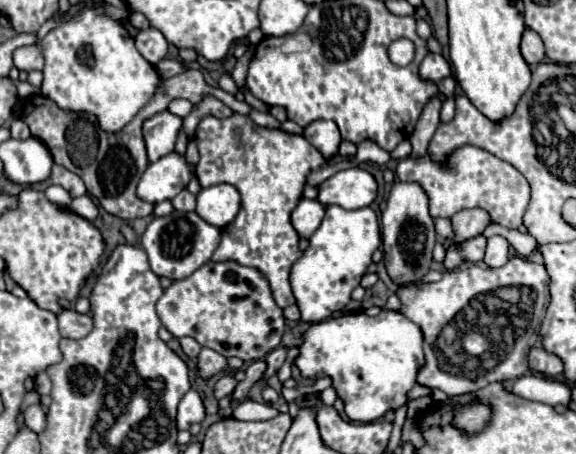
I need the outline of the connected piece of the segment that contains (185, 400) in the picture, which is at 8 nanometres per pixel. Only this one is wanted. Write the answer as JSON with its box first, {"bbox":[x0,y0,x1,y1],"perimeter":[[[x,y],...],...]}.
{"bbox":[176,389,206,431],"perimeter":[[[190,389],[182,397],[182,401],[178,405],[178,417],[176,417],[178,429],[180,431],[182,429],[190,429],[190,425],[202,423],[204,417],[206,417],[206,411],[204,411],[204,405],[202,405],[202,399],[200,399],[200,395],[194,389]]]}

